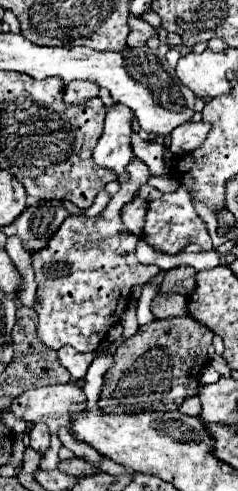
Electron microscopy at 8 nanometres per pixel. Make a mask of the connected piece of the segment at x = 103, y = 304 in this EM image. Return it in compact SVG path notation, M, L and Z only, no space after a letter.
M132 158L132 162L128 164L126 170L130 174L130 180L120 184L120 192L110 198L110 204L104 208L102 214L98 214L94 218L68 216L66 222L62 224L62 228L58 228L58 234L54 234L54 238L50 238L50 244L46 244L46 248L42 248L40 252L32 254L32 266L34 266L34 274L36 274L38 300L40 300L40 304L36 306L36 312L40 318L38 320L38 338L42 340L42 344L46 344L54 350L58 350L64 344L70 344L78 352L96 350L108 336L110 326L120 322L122 312L128 306L132 286L146 284L146 280L150 280L152 276L158 274L156 266L138 264L138 260L134 256L138 236L130 234L120 220L120 208L124 204L132 202L136 190L146 184L150 172L148 172L148 166L138 158Z

